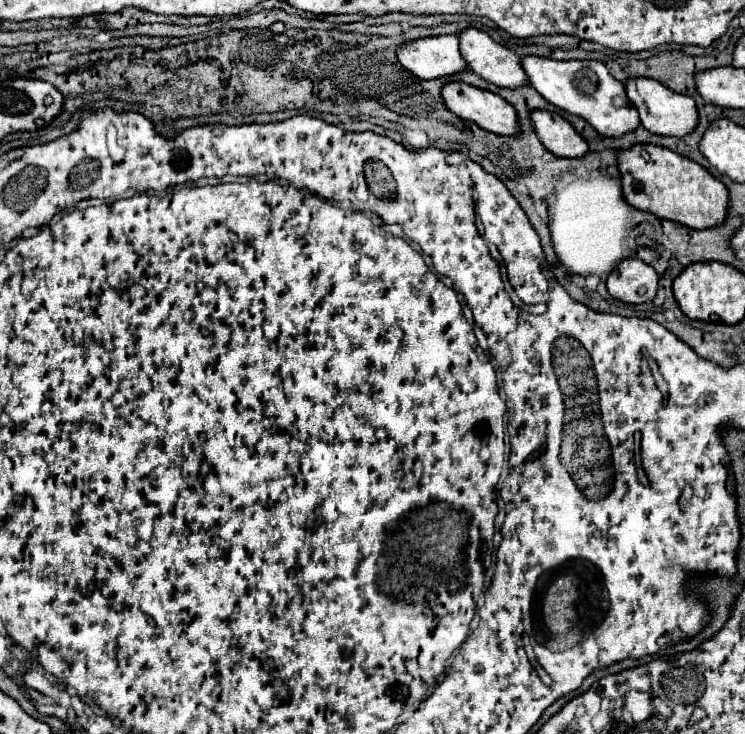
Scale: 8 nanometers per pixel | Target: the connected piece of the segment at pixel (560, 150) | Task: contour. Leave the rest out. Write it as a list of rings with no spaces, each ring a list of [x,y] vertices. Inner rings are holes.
[[[534,110],[530,112],[530,122],[538,140],[556,156],[564,158],[580,158],[588,152],[586,140],[566,122],[560,114],[548,110]]]

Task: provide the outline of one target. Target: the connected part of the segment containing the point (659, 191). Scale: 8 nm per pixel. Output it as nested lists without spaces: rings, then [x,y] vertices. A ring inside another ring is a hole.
[[[634,144],[626,150],[618,150],[616,162],[622,174],[622,192],[630,206],[696,230],[718,226],[724,220],[728,190],[700,164],[652,144]]]

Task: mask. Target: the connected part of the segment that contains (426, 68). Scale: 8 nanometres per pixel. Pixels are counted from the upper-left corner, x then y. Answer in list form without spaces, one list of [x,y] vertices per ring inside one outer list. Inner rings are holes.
[[[430,36],[404,42],[396,50],[396,58],[408,72],[424,80],[450,76],[468,68],[462,62],[456,36]]]

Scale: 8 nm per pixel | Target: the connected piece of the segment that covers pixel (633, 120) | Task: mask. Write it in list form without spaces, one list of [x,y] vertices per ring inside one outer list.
[[[524,56],[520,60],[528,84],[550,104],[584,118],[596,132],[604,136],[622,136],[626,130],[638,128],[638,112],[630,106],[624,84],[610,76],[608,68],[596,60],[552,60],[542,56]]]

